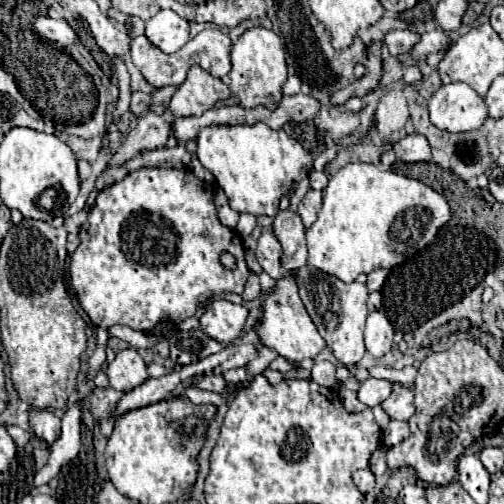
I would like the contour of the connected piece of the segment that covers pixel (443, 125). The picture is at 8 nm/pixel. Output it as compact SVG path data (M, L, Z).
M463 82L441 86L429 100L431 122L447 132L471 132L487 118L485 100Z

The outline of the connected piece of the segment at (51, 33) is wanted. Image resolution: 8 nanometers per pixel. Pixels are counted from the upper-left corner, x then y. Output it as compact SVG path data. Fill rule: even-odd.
M41 16L35 22L35 30L45 36L47 40L55 42L59 48L65 48L75 42L75 30L65 22L65 20L55 20L49 16Z

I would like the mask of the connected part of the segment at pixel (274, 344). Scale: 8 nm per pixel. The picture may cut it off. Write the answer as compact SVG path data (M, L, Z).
M289 274L277 280L277 290L267 294L261 306L263 306L263 312L261 312L261 324L259 324L259 338L267 348L273 348L285 360L301 362L305 358L315 358L327 346L323 344L323 338L319 336L315 324L311 322L299 298L299 288L295 278L291 278Z

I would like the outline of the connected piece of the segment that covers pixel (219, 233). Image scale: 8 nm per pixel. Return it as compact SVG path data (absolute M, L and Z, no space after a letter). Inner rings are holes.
M141 168L105 188L97 196L87 222L81 226L79 238L81 244L71 256L69 266L71 288L91 322L103 328L127 324L133 330L153 334L163 320L177 324L195 316L199 304L213 294L243 294L243 286L251 274L245 264L241 236L219 222L211 190L203 188L187 168ZM223 252L235 256L233 270L221 264L219 256Z

